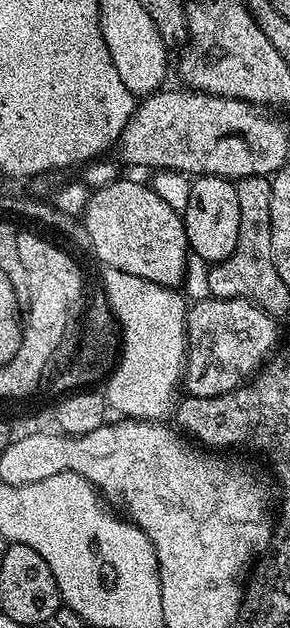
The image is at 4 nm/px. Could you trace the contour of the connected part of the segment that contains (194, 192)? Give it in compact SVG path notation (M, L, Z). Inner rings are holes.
M221 176L196 177L189 186L189 197L183 219L190 253L203 258L210 266L223 262L223 258L227 258L231 250L235 250L235 242L239 242L239 194L236 183L232 180L224 180Z

